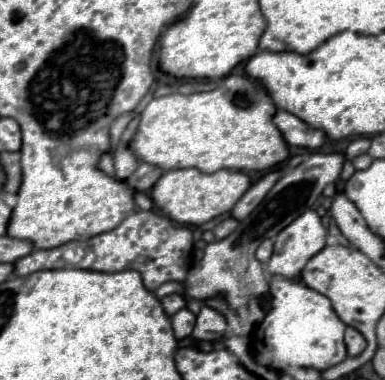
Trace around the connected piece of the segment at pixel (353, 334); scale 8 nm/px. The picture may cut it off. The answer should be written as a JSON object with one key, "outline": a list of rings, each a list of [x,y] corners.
{"outline":[[[347,328],[347,332],[345,332],[345,344],[347,344],[349,356],[359,356],[365,350],[365,346],[367,346],[365,338],[355,328]]]}

